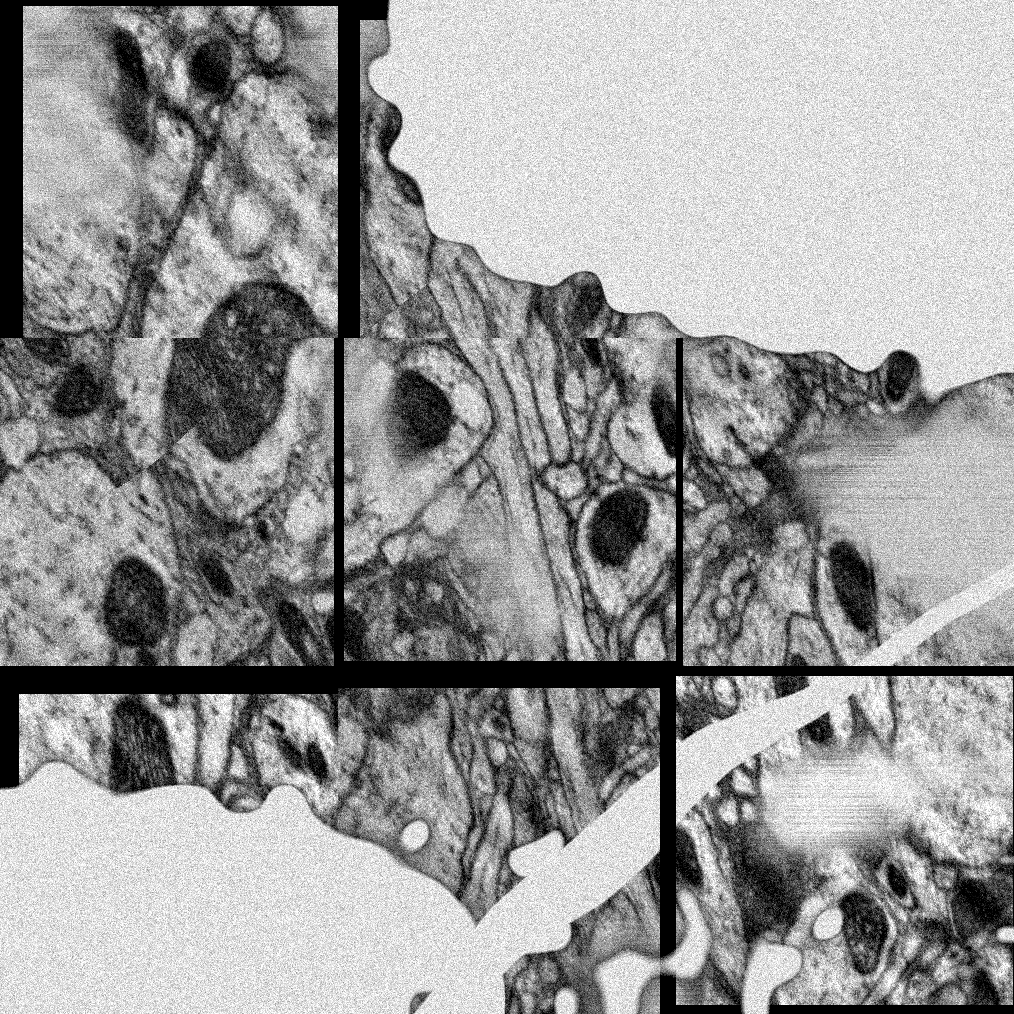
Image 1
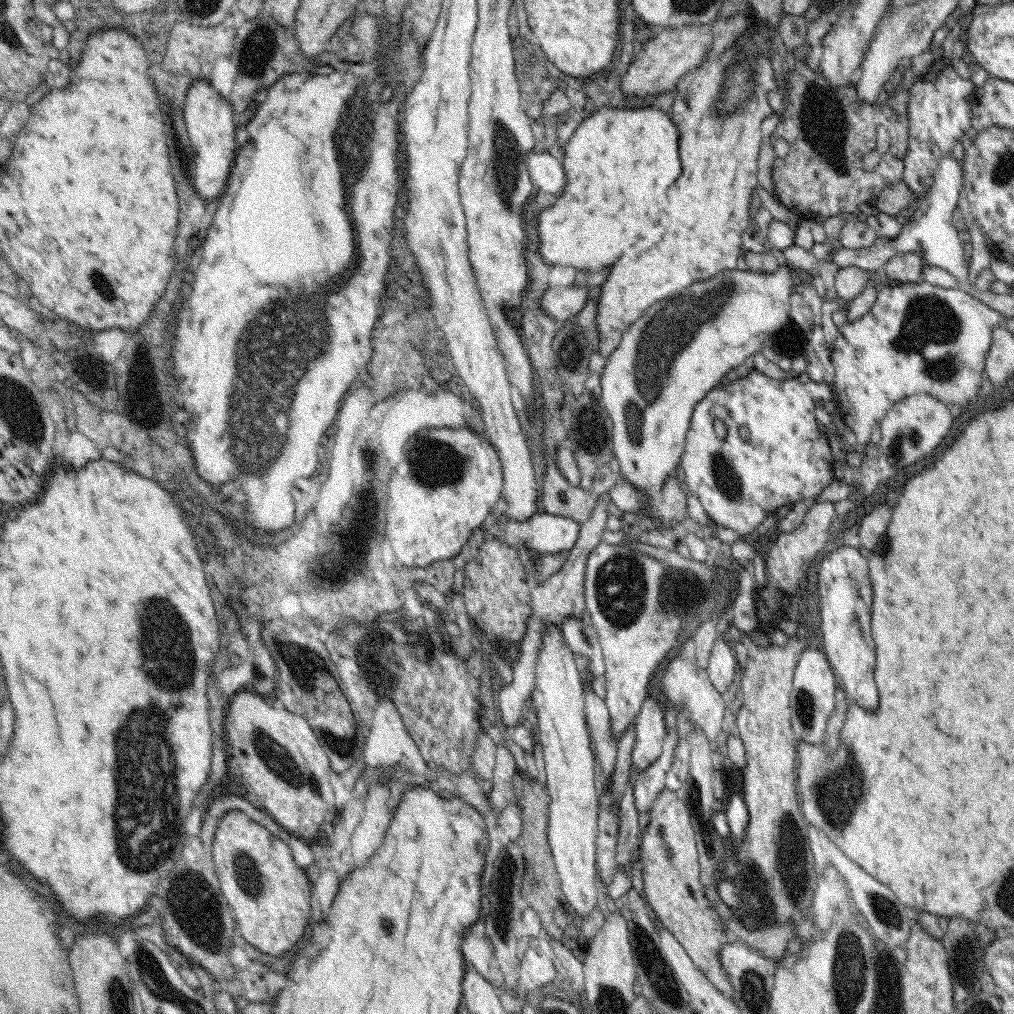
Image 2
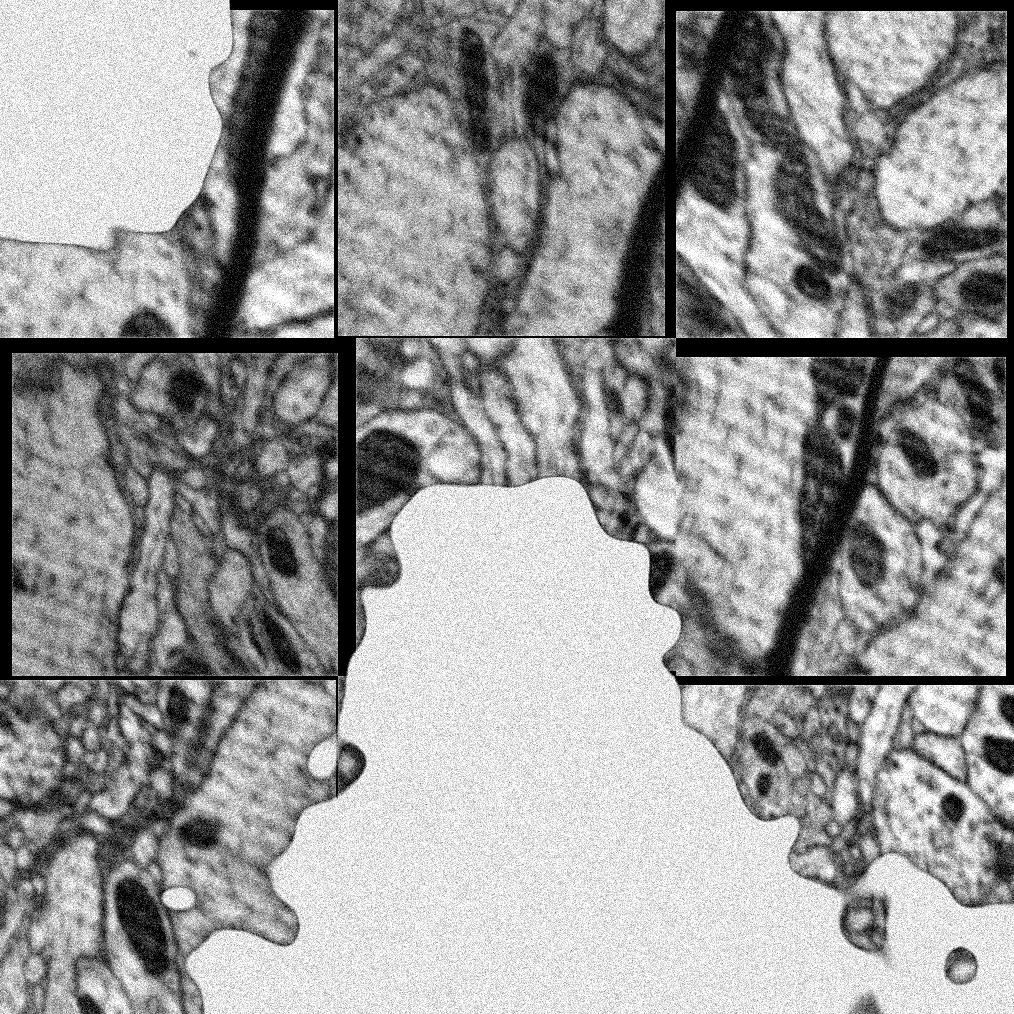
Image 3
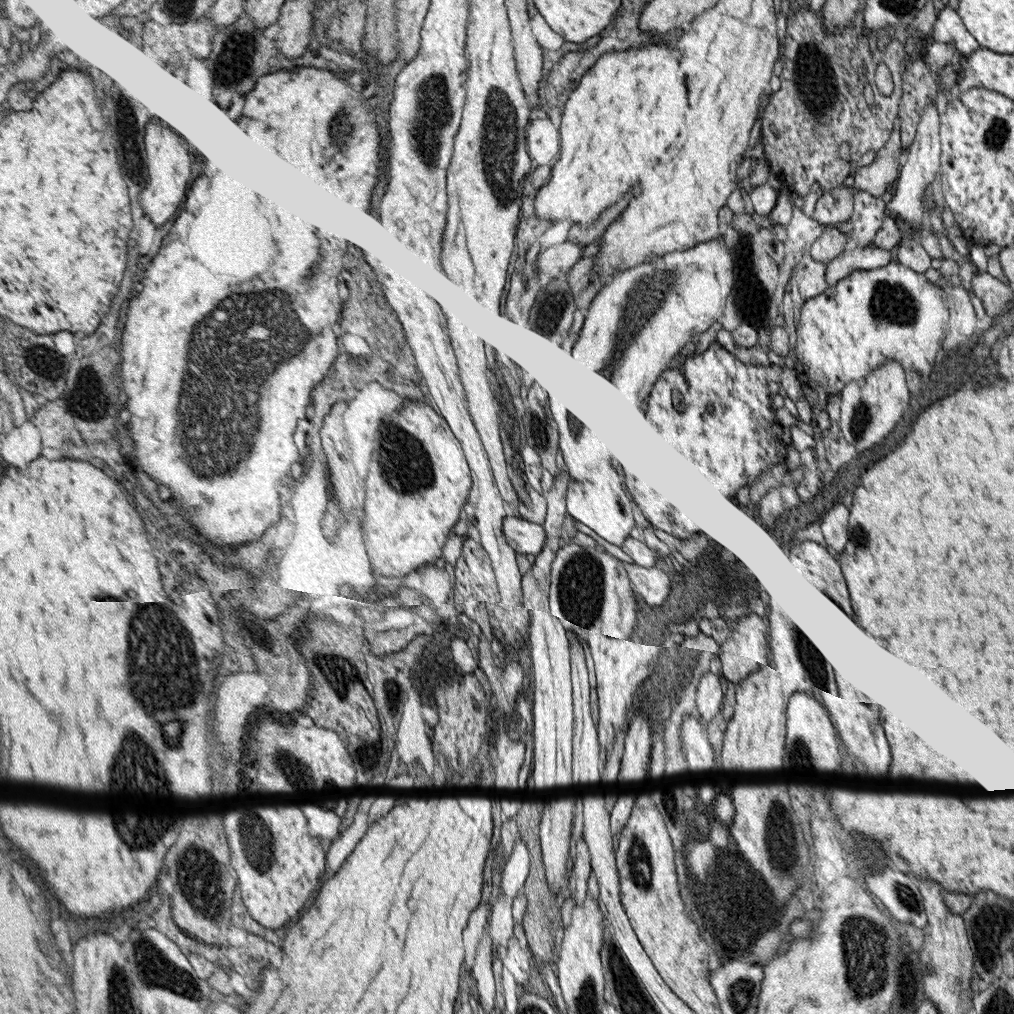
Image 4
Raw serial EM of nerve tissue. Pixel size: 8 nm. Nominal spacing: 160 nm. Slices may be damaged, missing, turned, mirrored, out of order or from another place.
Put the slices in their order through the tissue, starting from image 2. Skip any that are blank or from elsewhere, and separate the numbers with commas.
2, 4, 1, 3

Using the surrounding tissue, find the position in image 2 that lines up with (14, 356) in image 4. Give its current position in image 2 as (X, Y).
(50, 355)

